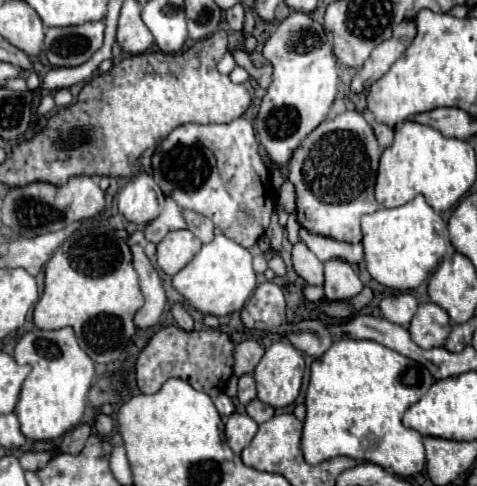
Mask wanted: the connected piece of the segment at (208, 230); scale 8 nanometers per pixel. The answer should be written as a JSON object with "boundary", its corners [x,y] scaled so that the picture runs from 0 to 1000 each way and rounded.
{"boundary":[[[386,432],[386,449],[394,457],[394,473],[419,490],[423,502],[436,502],[449,490],[449,461],[423,440],[411,440],[403,432]]]}

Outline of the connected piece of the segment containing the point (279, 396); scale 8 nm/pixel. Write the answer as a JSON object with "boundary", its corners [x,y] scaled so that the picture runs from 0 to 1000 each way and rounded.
{"boundary":[[[574,704],[532,761],[537,811],[570,840],[616,831],[637,774],[637,737],[608,704]]]}

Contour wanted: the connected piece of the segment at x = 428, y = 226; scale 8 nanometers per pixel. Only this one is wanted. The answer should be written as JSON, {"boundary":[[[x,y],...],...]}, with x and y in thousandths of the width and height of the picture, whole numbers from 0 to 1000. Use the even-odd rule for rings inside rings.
{"boundary":[[[872,403],[834,428],[797,428],[759,449],[759,502],[771,564],[797,584],[830,597],[876,593],[922,543],[939,506],[935,457],[910,436],[889,403]]]}

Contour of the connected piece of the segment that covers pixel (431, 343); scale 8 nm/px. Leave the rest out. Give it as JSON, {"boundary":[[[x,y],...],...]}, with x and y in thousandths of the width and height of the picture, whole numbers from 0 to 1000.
{"boundary":[[[889,621],[876,630],[876,642],[868,646],[860,663],[860,691],[881,716],[914,716],[927,712],[939,695],[948,671],[943,650],[931,634],[922,634],[910,621]]]}

